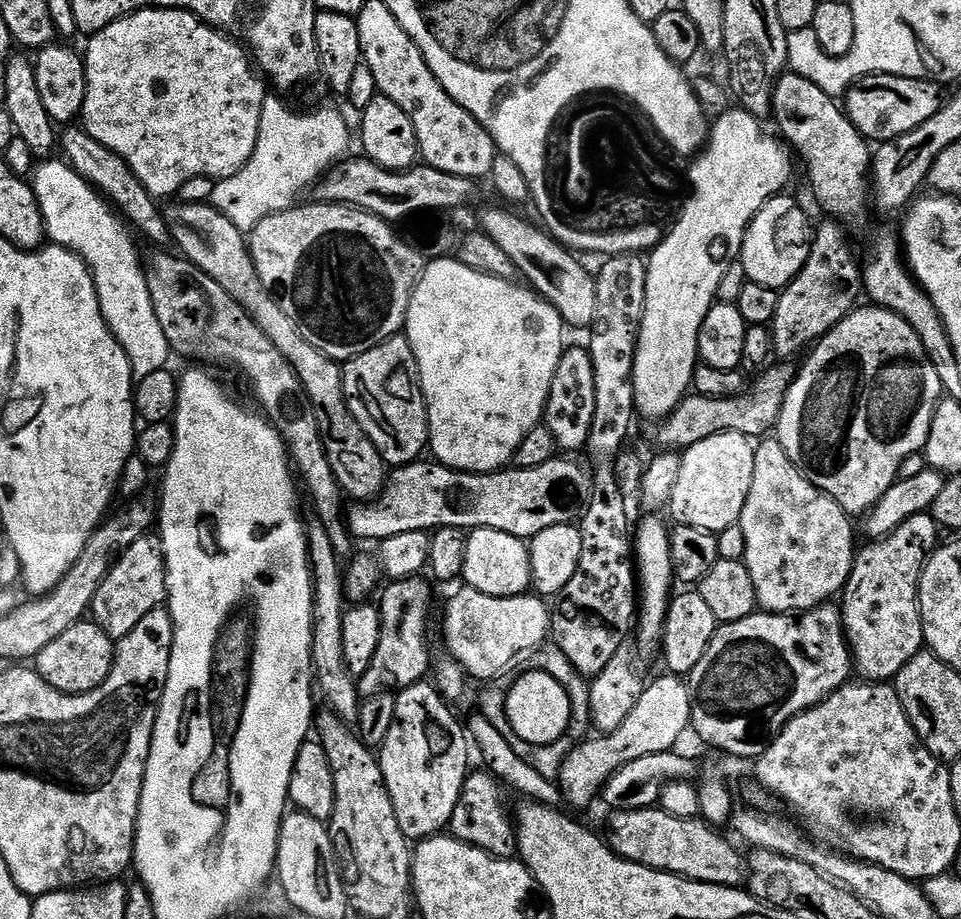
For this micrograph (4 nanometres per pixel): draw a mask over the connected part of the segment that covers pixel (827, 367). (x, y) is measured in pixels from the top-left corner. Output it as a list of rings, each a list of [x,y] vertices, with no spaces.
[[[862,306],[862,314],[856,313],[855,310],[849,312],[847,318],[838,322],[838,326],[832,329],[823,340],[819,341],[807,353],[807,356],[808,361],[802,366],[799,365],[796,379],[788,387],[788,393],[780,411],[780,418],[776,421],[775,435],[780,441],[782,450],[787,454],[789,462],[800,471],[802,478],[806,478],[806,482],[810,482],[819,492],[824,492],[834,502],[838,502],[840,509],[847,512],[849,517],[856,518],[860,515],[863,517],[872,511],[873,506],[882,498],[882,494],[886,494],[886,490],[890,490],[902,462],[905,462],[906,458],[910,458],[911,455],[923,453],[924,444],[930,434],[934,399],[932,400],[931,394],[928,393],[928,376],[924,373],[924,362],[926,366],[926,360],[922,355],[921,342],[917,339],[911,325],[898,313],[875,306]]]

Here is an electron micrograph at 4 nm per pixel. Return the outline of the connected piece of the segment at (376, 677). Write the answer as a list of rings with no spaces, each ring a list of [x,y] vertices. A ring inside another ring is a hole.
[[[413,578],[389,583],[384,597],[378,600],[380,641],[366,674],[359,677],[358,689],[361,697],[392,694],[425,679],[428,648],[424,645],[424,623],[428,620],[428,588],[422,581],[423,579]]]

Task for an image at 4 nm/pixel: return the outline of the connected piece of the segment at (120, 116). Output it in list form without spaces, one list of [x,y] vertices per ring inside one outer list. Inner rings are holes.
[[[144,8],[141,12],[133,12],[131,16],[124,16],[120,20],[116,20],[113,24],[107,24],[102,31],[95,33],[91,37],[92,40],[88,44],[88,50],[86,52],[86,62],[82,64],[82,73],[84,81],[84,107],[82,109],[82,121],[84,120],[84,128],[88,131],[88,136],[92,140],[97,140],[109,153],[115,154],[119,159],[123,160],[125,164],[131,169],[133,175],[139,180],[148,180],[148,185],[145,186],[145,191],[153,198],[159,198],[159,196],[173,196],[175,197],[182,186],[186,186],[186,182],[190,182],[190,178],[202,178],[203,176],[210,181],[225,180],[230,178],[234,174],[238,174],[238,170],[242,170],[242,166],[246,166],[246,162],[250,158],[250,154],[254,152],[254,146],[256,145],[256,139],[252,137],[252,79],[255,78],[257,73],[254,71],[253,61],[249,58],[249,55],[241,48],[239,43],[227,38],[221,33],[217,32],[213,28],[209,28],[207,24],[199,21],[196,17],[191,16],[189,12],[181,12],[176,8]],[[210,48],[216,48],[216,56],[210,54]]]

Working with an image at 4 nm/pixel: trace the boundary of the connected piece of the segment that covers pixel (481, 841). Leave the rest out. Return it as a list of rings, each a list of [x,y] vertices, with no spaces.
[[[487,770],[475,772],[464,777],[464,785],[460,797],[453,806],[447,831],[455,840],[466,842],[483,852],[489,852],[500,860],[513,859],[517,855],[516,829],[513,817],[504,809],[504,800],[500,797],[501,785]]]

